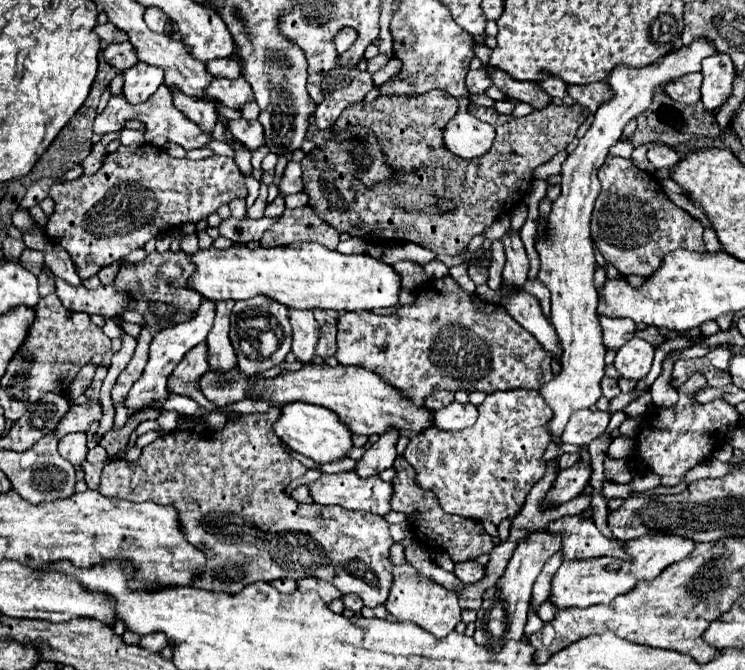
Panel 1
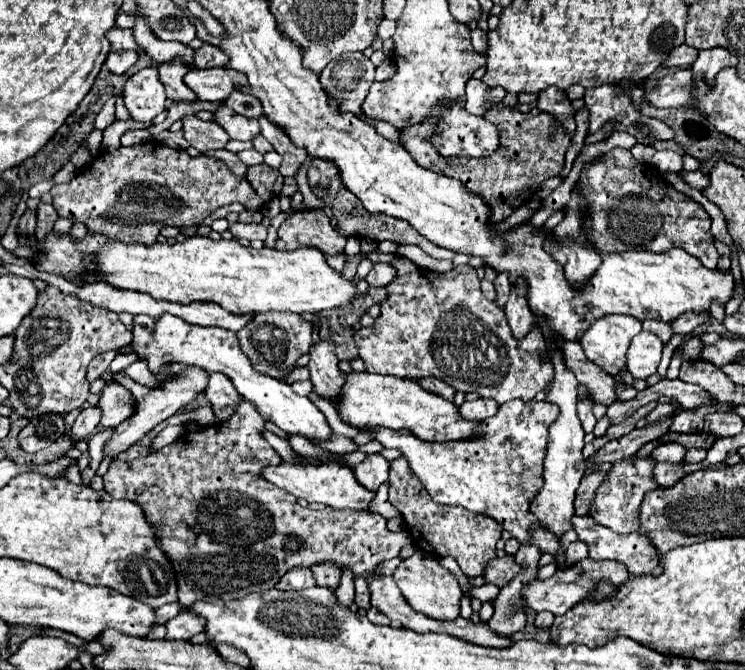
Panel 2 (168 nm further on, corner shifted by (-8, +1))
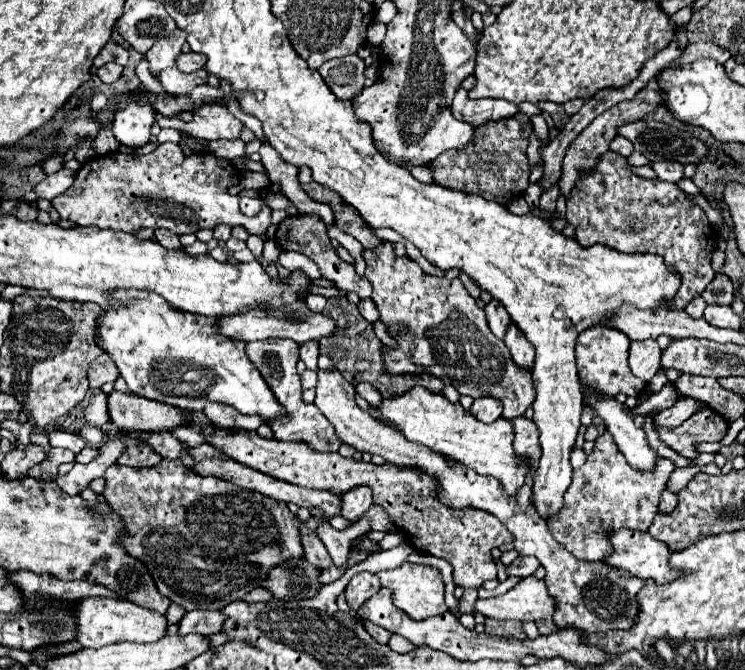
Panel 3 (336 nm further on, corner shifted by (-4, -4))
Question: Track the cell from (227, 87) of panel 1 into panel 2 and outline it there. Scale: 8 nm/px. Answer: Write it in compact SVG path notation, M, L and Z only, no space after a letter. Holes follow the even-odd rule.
M224 67L190 69L184 75L184 83L194 91L198 101L224 101L236 89L236 81L244 83L244 75L236 75L236 71Z

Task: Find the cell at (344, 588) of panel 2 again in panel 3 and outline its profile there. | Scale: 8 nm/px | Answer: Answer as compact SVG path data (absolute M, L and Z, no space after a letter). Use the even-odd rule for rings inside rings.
M310 510L310 512L312 512L314 518L324 520L318 526L318 536L324 542L324 546L328 548L334 564L338 564L338 568L346 568L348 566L348 554L350 554L350 548L352 548L352 540L356 540L358 536L371 531L368 520L364 518L364 520L356 522L356 524L352 524L348 530L334 530L328 524L328 518L324 518L318 510Z

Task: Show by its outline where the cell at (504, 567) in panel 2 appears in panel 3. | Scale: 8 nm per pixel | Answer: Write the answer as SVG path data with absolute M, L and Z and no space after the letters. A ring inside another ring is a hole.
M518 556L510 566L506 566L506 574L508 574L508 576L526 578L526 576L534 574L538 566L540 566L538 558L534 558L534 556Z

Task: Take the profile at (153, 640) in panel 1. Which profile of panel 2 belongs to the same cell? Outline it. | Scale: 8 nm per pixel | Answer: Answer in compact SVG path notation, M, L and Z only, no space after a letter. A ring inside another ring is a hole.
M180 611L174 619L170 619L166 623L166 639L184 639L188 641L190 637L194 637L196 633L202 633L206 627L206 619L194 611Z

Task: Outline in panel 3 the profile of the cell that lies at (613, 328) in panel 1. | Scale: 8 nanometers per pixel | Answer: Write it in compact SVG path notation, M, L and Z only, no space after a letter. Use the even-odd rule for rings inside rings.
M592 326L590 330L584 330L576 338L576 366L578 366L580 382L608 396L616 396L618 392L626 396L642 394L646 384L630 372L628 348L630 348L630 340L620 330L614 330L610 326Z

